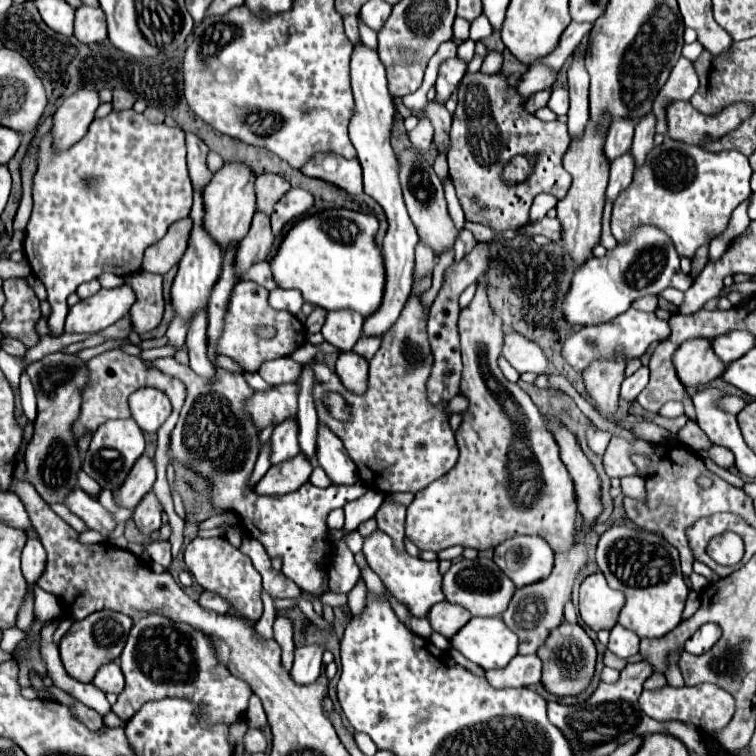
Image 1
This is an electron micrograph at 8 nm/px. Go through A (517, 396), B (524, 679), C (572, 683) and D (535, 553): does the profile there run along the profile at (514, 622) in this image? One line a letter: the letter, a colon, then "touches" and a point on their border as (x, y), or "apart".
A: touches (574, 537)
B: touches (526, 654)
C: touches (547, 635)
D: touches (542, 578)

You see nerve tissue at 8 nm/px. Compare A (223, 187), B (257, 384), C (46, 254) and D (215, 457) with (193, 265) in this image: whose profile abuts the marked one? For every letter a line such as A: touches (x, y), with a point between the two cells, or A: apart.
A: touches (203, 223)
B: apart
C: touches (192, 202)
D: touches (216, 280)

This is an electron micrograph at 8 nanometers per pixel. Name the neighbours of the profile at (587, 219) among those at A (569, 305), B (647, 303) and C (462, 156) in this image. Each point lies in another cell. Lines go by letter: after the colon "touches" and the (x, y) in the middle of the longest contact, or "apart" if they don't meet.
A: touches (585, 261)
B: apart
C: touches (565, 169)

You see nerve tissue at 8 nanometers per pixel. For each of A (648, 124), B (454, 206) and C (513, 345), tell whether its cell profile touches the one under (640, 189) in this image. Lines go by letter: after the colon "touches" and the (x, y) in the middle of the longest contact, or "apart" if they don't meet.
A: touches (645, 156)
B: apart
C: apart

